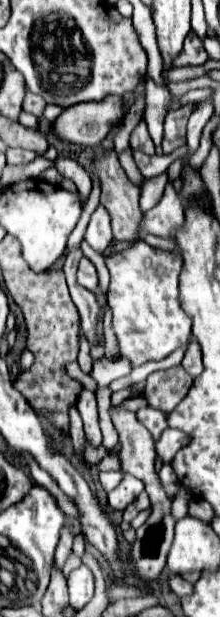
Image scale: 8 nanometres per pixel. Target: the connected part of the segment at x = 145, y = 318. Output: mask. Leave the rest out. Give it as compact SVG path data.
M137 241L127 251L109 257L107 267L111 273L107 301L121 359L127 359L135 369L147 361L165 359L191 339L191 317L183 313L179 303L179 275L183 269L179 251L163 251Z

